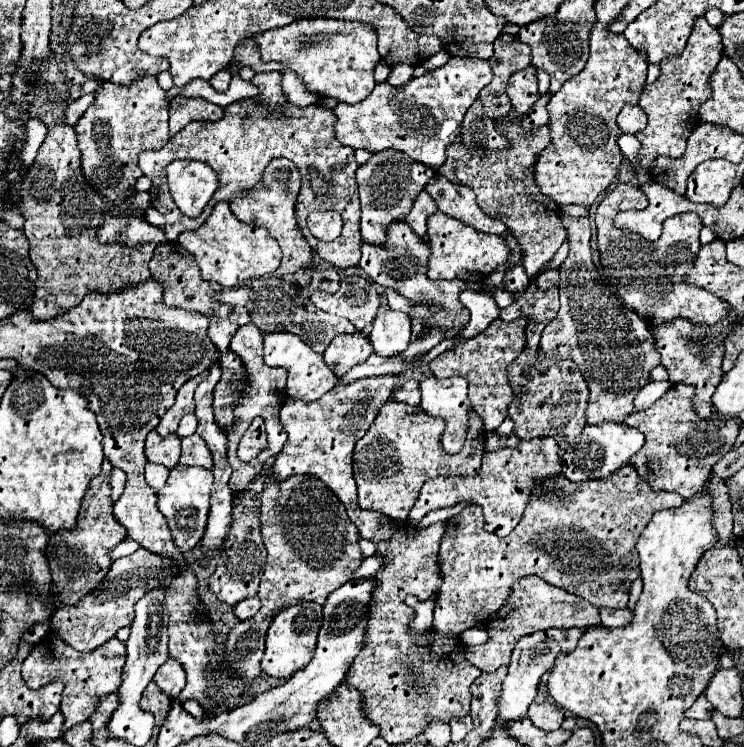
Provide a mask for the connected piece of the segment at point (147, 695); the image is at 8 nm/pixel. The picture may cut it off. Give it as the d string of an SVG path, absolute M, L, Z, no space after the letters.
M150 683L146 687L142 699L140 699L140 707L144 711L154 713L154 717L156 717L156 729L160 729L162 723L164 723L164 719L166 719L166 715L168 715L168 709L172 707L172 699L166 693L162 693L156 683Z

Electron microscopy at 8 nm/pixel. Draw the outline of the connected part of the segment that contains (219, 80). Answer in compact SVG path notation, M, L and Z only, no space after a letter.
M222 69L220 73L216 73L216 77L212 77L210 85L212 85L216 91L226 91L228 85L230 85L230 71L228 71L228 69Z

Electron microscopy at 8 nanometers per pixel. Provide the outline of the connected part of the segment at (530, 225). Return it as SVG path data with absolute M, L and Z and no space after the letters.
M512 121L504 127L504 135L508 135L512 141L512 147L504 153L472 153L472 149L464 149L460 141L452 143L448 147L448 159L438 169L438 173L448 177L448 181L452 183L468 185L476 193L478 207L488 217L504 221L522 249L522 265L528 277L534 277L566 241L564 225L558 221L558 205L550 197L544 197L534 183L534 165L538 161L538 155L550 141L548 125L536 129L530 137L526 137L520 131L520 125Z

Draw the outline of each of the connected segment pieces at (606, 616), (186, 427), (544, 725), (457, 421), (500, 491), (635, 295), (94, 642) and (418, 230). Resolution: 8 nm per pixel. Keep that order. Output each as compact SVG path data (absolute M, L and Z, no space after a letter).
M600 609L600 625L602 627L626 627L632 621L630 609Z
M194 413L184 415L176 433L178 433L180 437L188 437L188 435L194 435L194 431L196 431L196 415L194 415Z
M548 673L542 675L540 679L540 685L538 685L538 697L536 701L532 703L530 707L530 719L532 723L538 727L538 729L544 729L544 731L554 731L554 729L560 729L562 721L564 721L564 711L554 705L552 697L548 695L546 691L546 679L548 679Z
M428 377L420 383L422 403L420 407L446 421L442 434L442 447L448 453L458 453L466 440L468 413L472 405L468 401L468 381L464 377L436 379Z
M536 437L530 441L520 441L516 447L500 449L498 453L486 453L482 459L482 467L474 477L464 477L464 479L438 477L438 479L426 481L408 515L408 525L416 527L428 511L466 501L466 503L480 505L484 509L486 529L490 533L504 537L518 525L518 519L522 517L526 509L526 501L530 497L532 485L544 477L560 475L560 471L562 471L562 465L558 457L558 445L552 437Z
M624 183L608 191L596 209L600 263L604 275L618 289L618 295L624 299L624 303L650 323L664 323L684 317L702 325L716 325L716 321L724 319L724 313L728 313L728 305L724 305L724 301L706 289L698 289L684 281L684 273L694 265L696 253L700 249L698 233L704 227L700 217L696 213L670 217L664 223L662 237L658 241L646 241L632 231L620 231L612 225L614 215L626 209L646 209L646 195L642 189Z
M138 549L128 557L120 557L114 561L100 585L92 589L92 593L84 595L76 605L64 605L60 607L52 619L50 627L56 631L56 635L74 647L76 651L94 651L100 645L104 645L108 639L116 635L118 629L128 627L134 617L134 605L136 601L156 585L168 585L172 575L176 571L174 561L166 561L160 555L148 553L146 549Z
M420 191L420 195L416 197L416 201L414 201L414 205L412 205L412 209L404 221L412 227L412 231L416 235L424 237L426 235L426 219L432 211L436 211L434 199L428 195L428 191Z

